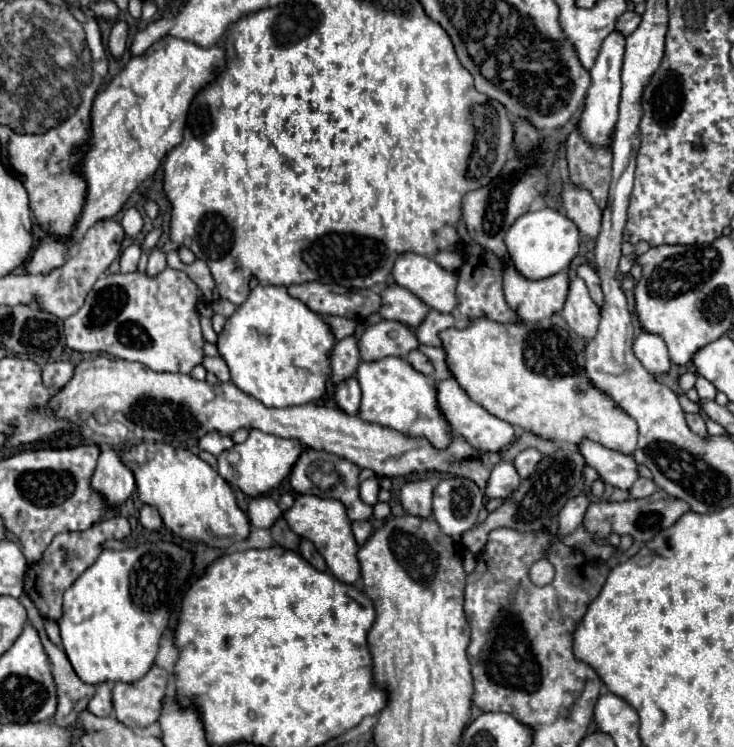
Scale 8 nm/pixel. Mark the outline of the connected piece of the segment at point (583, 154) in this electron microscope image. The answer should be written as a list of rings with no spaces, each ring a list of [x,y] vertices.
[[[574,130],[566,142],[570,180],[576,186],[584,186],[586,190],[590,190],[600,208],[608,204],[613,160],[611,148],[588,146],[578,130]]]

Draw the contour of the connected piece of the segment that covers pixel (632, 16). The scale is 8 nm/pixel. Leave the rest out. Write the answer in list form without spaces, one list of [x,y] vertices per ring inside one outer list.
[[[627,10],[616,20],[616,30],[622,34],[622,36],[628,36],[632,33],[641,22],[641,16],[637,16],[635,11]]]

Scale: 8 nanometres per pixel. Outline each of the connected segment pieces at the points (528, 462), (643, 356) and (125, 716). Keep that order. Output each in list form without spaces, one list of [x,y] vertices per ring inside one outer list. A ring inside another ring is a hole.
[[[526,448],[526,450],[522,450],[522,452],[516,456],[514,466],[516,466],[516,470],[518,470],[518,474],[520,474],[522,478],[528,478],[528,476],[536,470],[536,466],[538,466],[540,460],[542,460],[542,454],[540,454],[536,448]]]
[[[642,332],[632,346],[636,358],[642,362],[642,366],[652,374],[666,374],[670,370],[670,358],[668,358],[668,350],[664,346],[662,338],[656,338],[656,334],[648,334]]]
[[[152,666],[148,674],[136,682],[116,682],[112,700],[118,722],[136,730],[146,728],[160,716],[160,702],[166,694],[166,670]]]

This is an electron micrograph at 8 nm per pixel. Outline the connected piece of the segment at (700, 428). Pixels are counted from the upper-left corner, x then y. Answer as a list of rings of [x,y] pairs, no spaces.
[[[686,414],[686,422],[688,422],[688,426],[690,426],[692,432],[696,432],[696,434],[700,434],[700,436],[708,436],[702,414]]]

